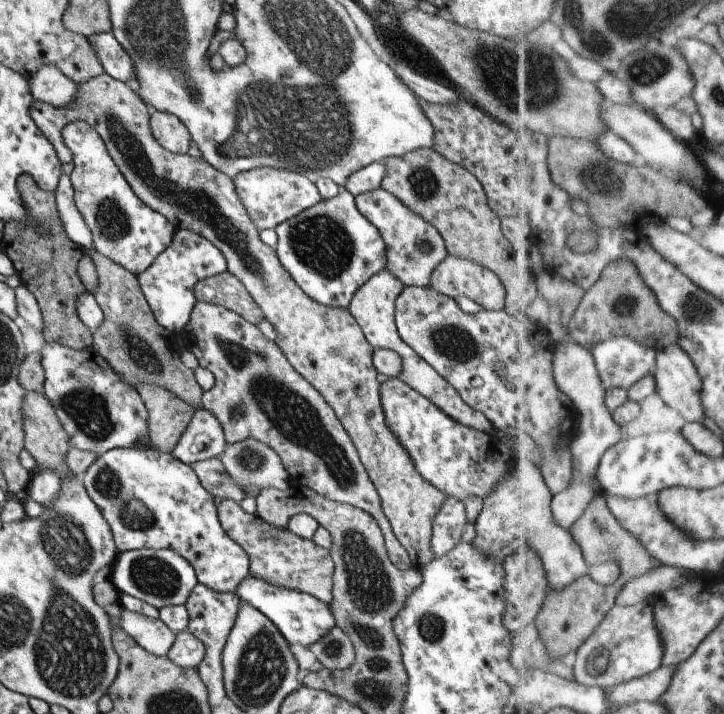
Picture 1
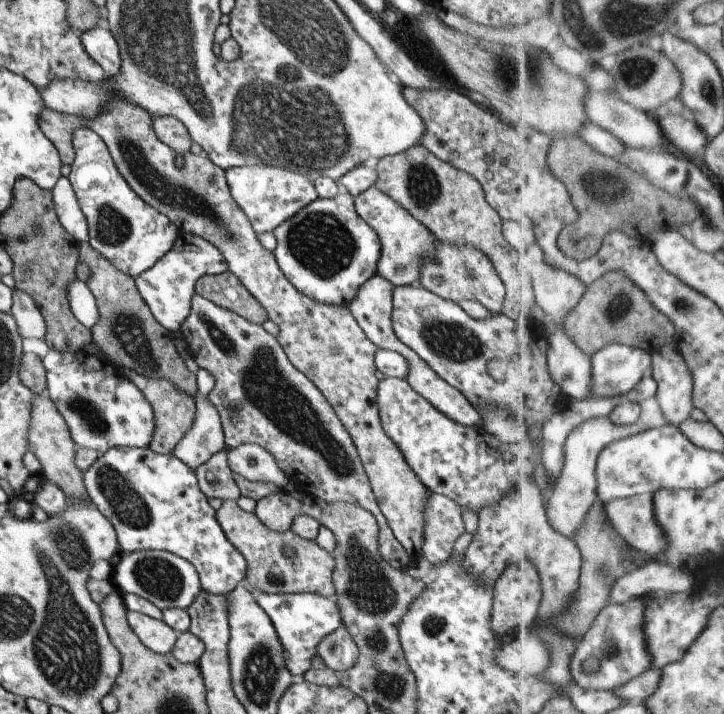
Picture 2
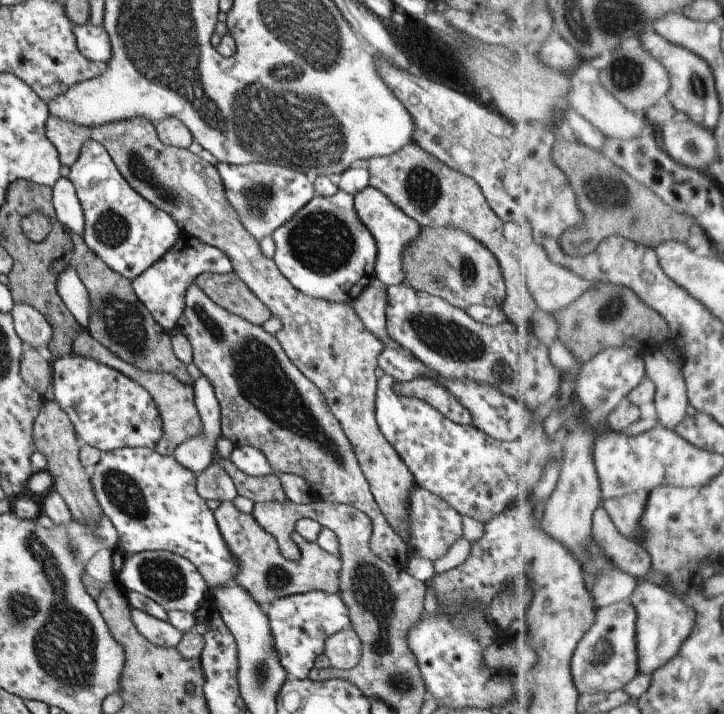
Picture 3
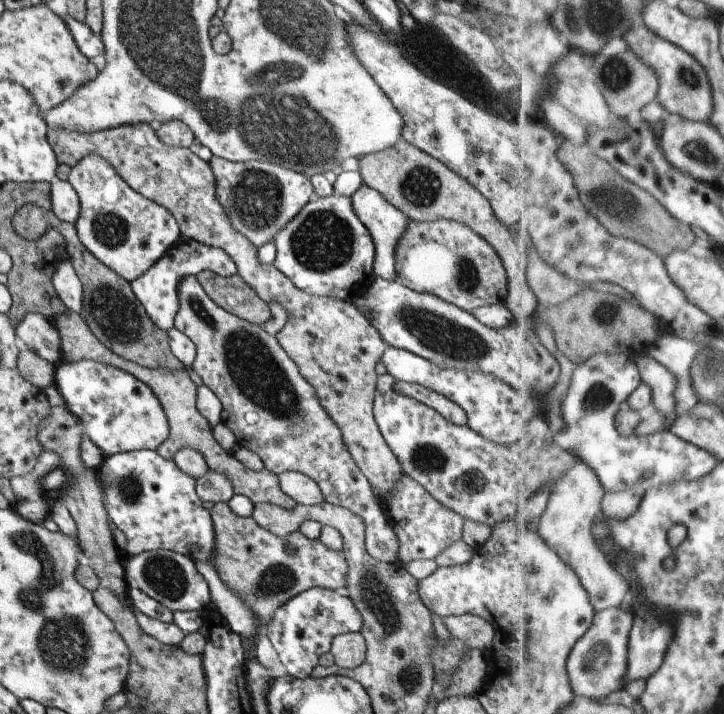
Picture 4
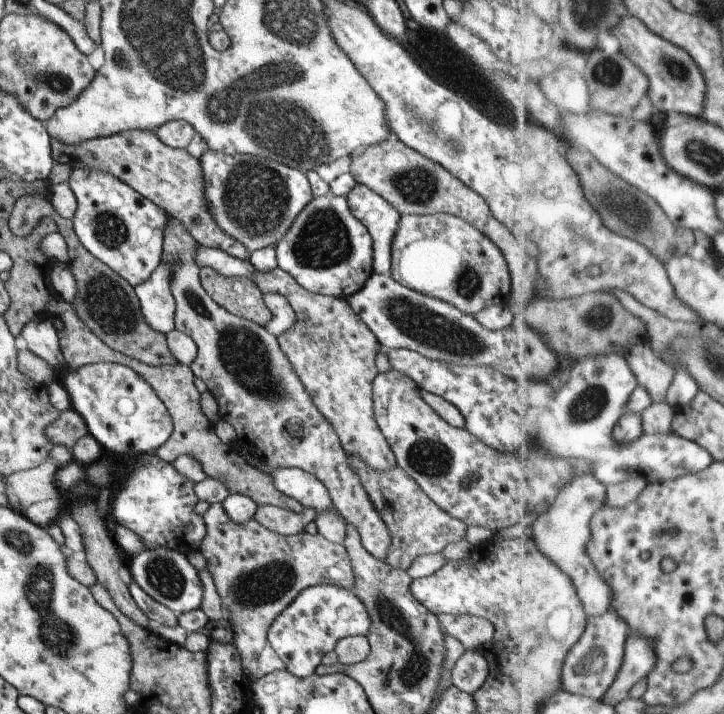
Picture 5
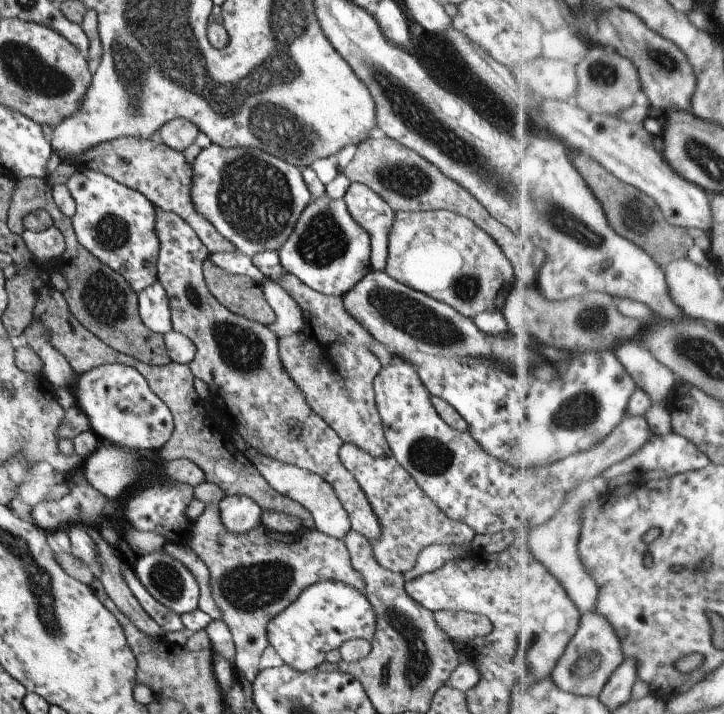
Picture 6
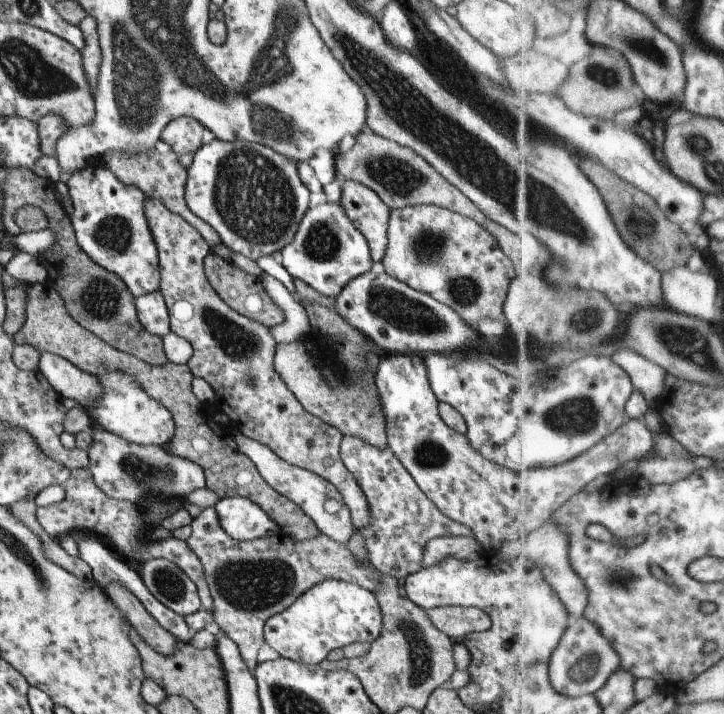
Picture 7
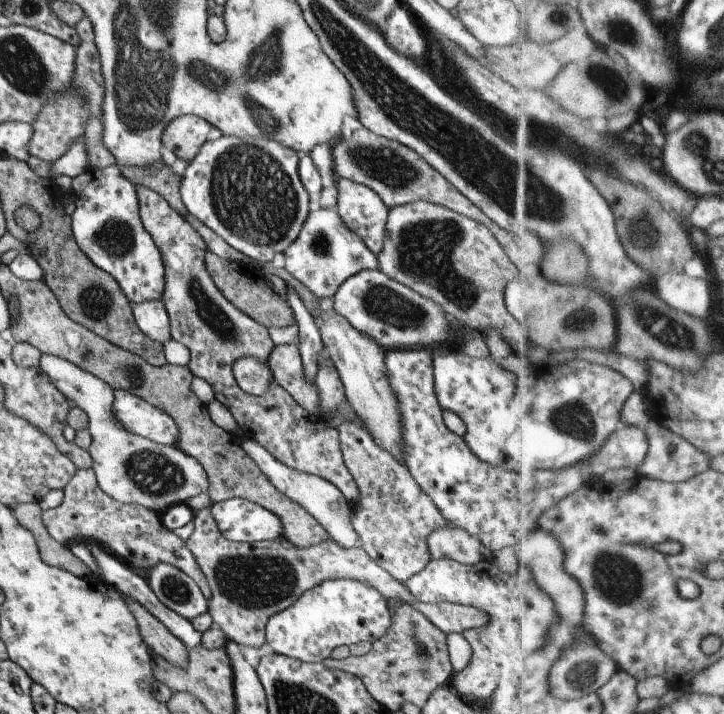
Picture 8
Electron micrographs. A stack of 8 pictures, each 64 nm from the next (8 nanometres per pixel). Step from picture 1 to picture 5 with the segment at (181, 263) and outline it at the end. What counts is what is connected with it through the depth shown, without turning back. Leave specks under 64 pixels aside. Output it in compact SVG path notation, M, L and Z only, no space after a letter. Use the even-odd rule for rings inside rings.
M201 247L196 252L196 263L198 267L209 267L226 277L254 276L254 268L244 260L231 256L219 249ZM158 263L154 271L134 288L144 321L160 333L174 328L174 300L169 292L168 263Z

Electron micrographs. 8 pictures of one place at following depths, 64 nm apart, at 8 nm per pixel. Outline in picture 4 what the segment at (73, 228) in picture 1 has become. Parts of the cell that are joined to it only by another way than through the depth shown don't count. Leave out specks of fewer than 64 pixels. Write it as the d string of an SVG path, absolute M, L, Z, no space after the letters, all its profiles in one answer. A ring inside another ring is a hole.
M67 180L50 182L50 210L59 220L74 226L79 212L78 196Z

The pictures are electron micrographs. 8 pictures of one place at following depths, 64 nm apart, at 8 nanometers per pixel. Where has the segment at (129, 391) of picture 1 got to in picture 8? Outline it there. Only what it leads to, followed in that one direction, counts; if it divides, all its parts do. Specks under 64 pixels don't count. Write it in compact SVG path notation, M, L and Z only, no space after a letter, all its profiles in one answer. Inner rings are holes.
M113 391L113 394L114 417L129 432L162 445L178 442L176 422L168 414L133 393Z

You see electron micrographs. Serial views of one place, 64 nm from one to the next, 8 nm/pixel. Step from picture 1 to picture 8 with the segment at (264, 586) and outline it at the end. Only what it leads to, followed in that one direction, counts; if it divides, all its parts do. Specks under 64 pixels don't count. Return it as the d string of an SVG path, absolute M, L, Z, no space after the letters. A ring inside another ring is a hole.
M327 579L306 590L290 607L269 617L265 640L273 653L320 664L337 647L381 638L389 628L391 616L386 598L375 587L355 579Z

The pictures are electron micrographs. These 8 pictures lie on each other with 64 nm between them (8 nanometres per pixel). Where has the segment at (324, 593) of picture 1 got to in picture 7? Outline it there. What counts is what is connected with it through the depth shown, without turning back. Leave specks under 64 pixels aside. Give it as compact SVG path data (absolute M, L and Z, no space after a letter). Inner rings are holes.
M213 507L202 508L199 514L191 519L191 533L186 539L189 550L199 559L209 592L212 598L212 625L225 637L231 639L238 648L240 657L253 672L257 662L257 650L264 642L264 622L274 614L285 610L301 593L314 584L325 579L344 580L355 583L361 588L375 591L380 586L379 573L376 568L364 565L354 557L352 550L344 544L339 544L323 534L306 541L296 541L279 531L269 537L253 539L252 541L236 541L229 538L219 526Z

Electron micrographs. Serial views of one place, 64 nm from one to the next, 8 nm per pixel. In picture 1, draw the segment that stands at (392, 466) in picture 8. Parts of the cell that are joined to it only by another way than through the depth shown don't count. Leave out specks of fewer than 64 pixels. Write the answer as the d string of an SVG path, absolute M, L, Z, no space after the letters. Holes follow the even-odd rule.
M446 496L432 518L429 550L433 559L443 557L459 542L465 524L464 504Z

